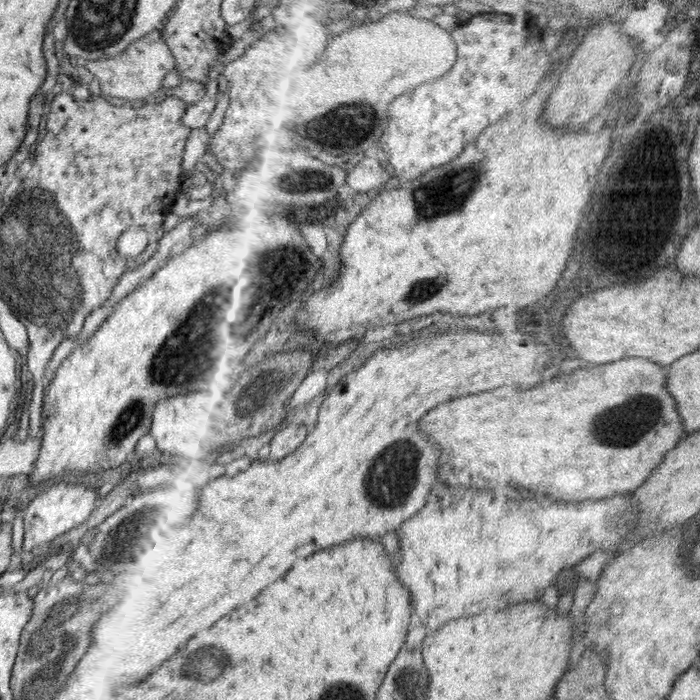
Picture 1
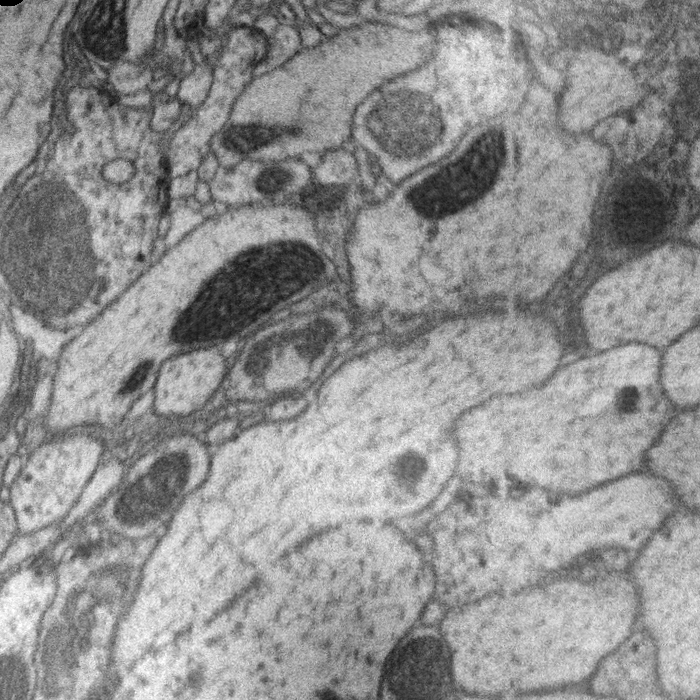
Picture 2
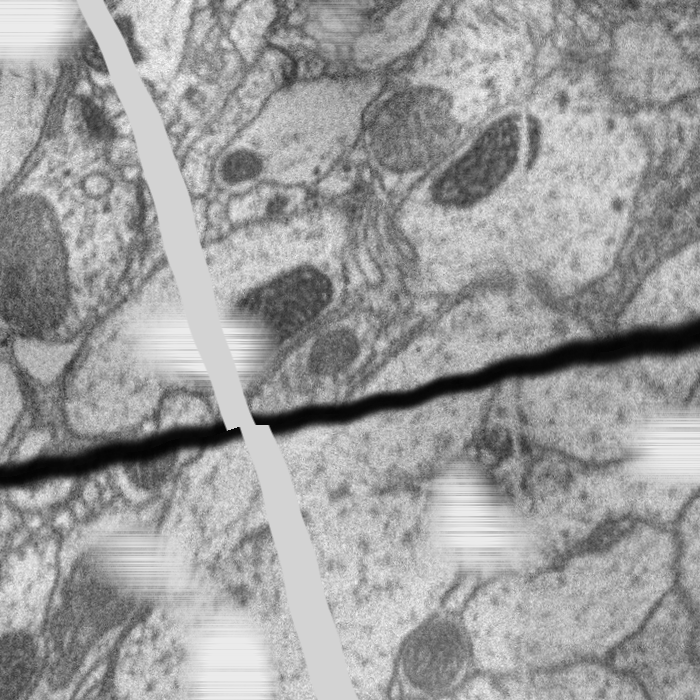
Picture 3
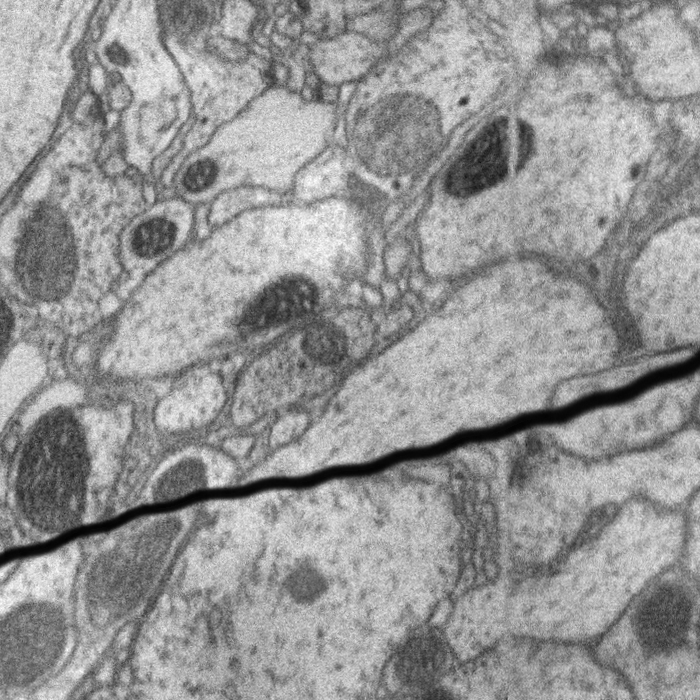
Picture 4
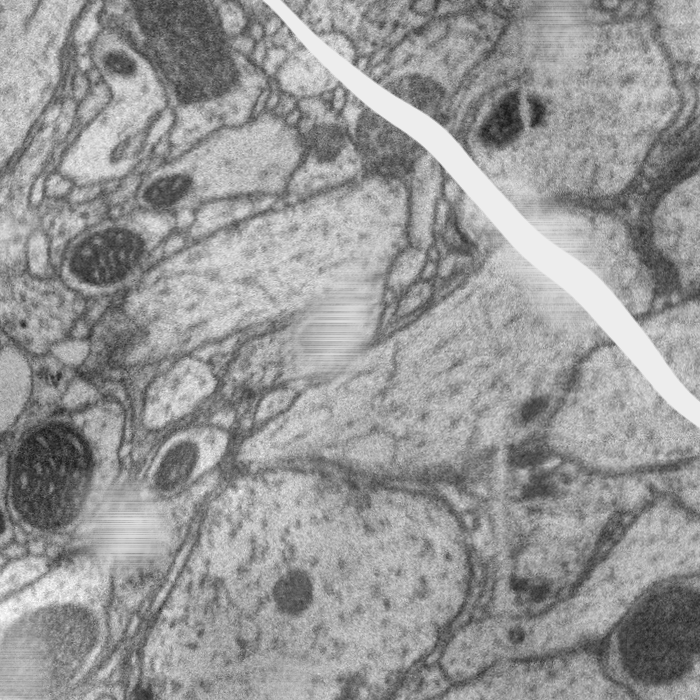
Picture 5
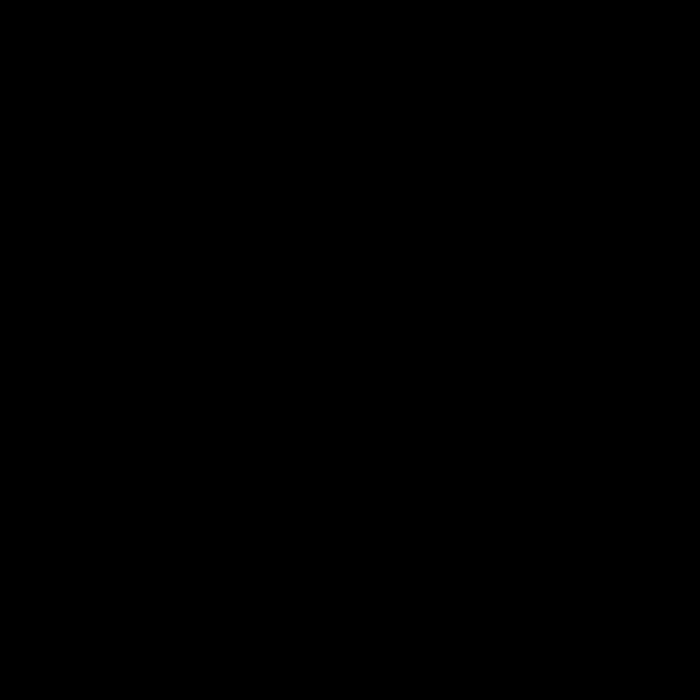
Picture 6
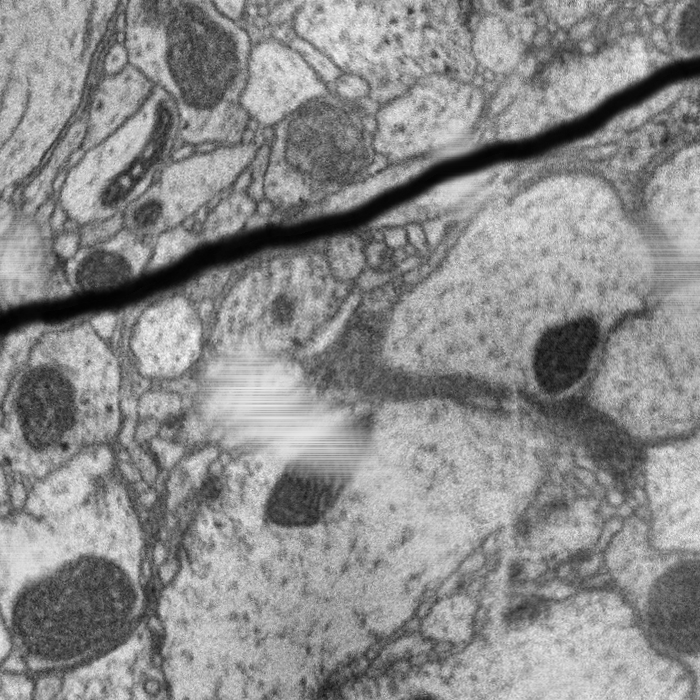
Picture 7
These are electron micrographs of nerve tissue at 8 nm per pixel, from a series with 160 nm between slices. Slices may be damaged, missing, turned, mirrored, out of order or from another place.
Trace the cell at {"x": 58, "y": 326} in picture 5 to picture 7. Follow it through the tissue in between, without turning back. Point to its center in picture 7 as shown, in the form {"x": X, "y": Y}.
{"x": 34, "y": 281}

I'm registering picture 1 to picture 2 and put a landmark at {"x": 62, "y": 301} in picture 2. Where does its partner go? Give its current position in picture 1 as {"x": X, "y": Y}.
{"x": 54, "y": 311}

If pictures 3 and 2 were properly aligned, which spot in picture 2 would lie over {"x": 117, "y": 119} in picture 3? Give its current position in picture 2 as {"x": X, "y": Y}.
{"x": 126, "y": 105}

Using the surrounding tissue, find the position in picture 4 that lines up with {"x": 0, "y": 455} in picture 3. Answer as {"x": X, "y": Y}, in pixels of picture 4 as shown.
{"x": 5, "y": 427}

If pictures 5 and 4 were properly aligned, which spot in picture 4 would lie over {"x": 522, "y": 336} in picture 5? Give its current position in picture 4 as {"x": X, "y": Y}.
{"x": 517, "y": 353}

